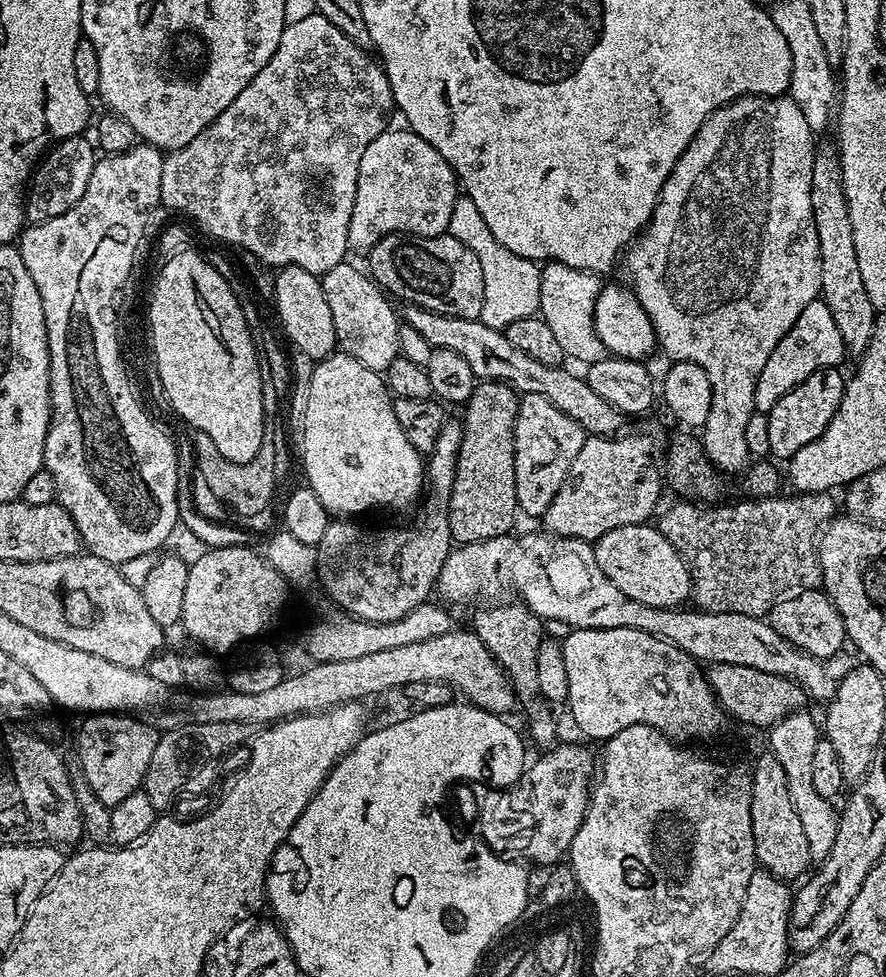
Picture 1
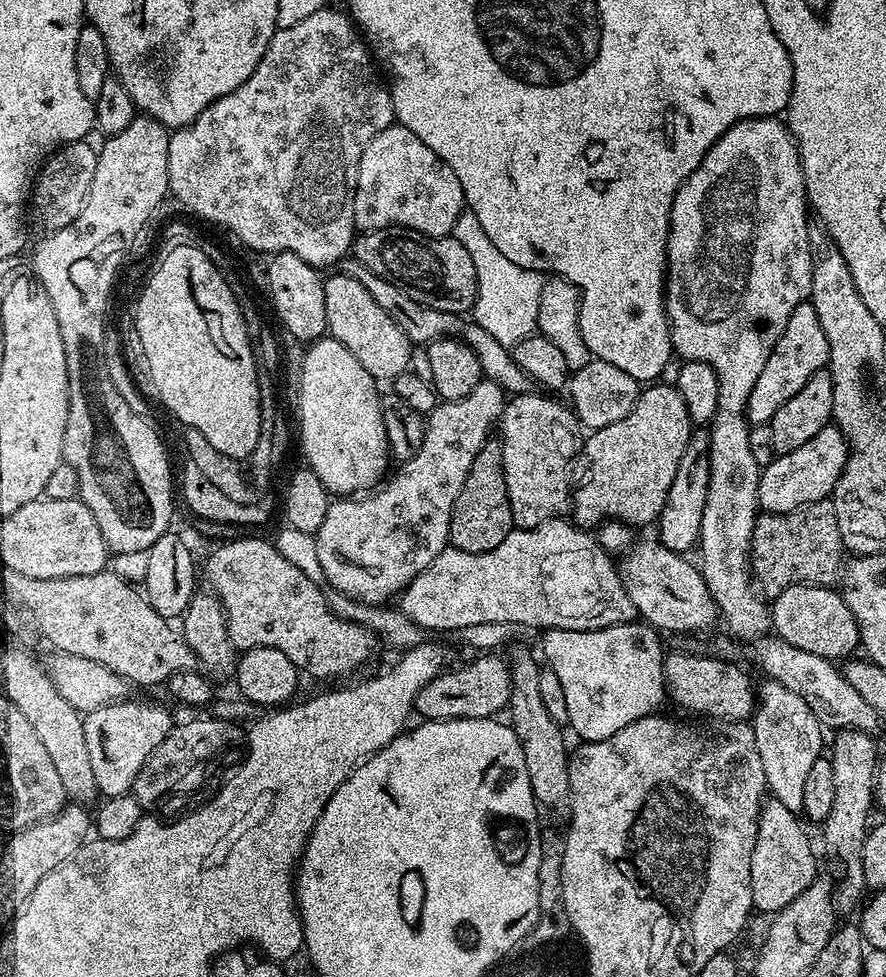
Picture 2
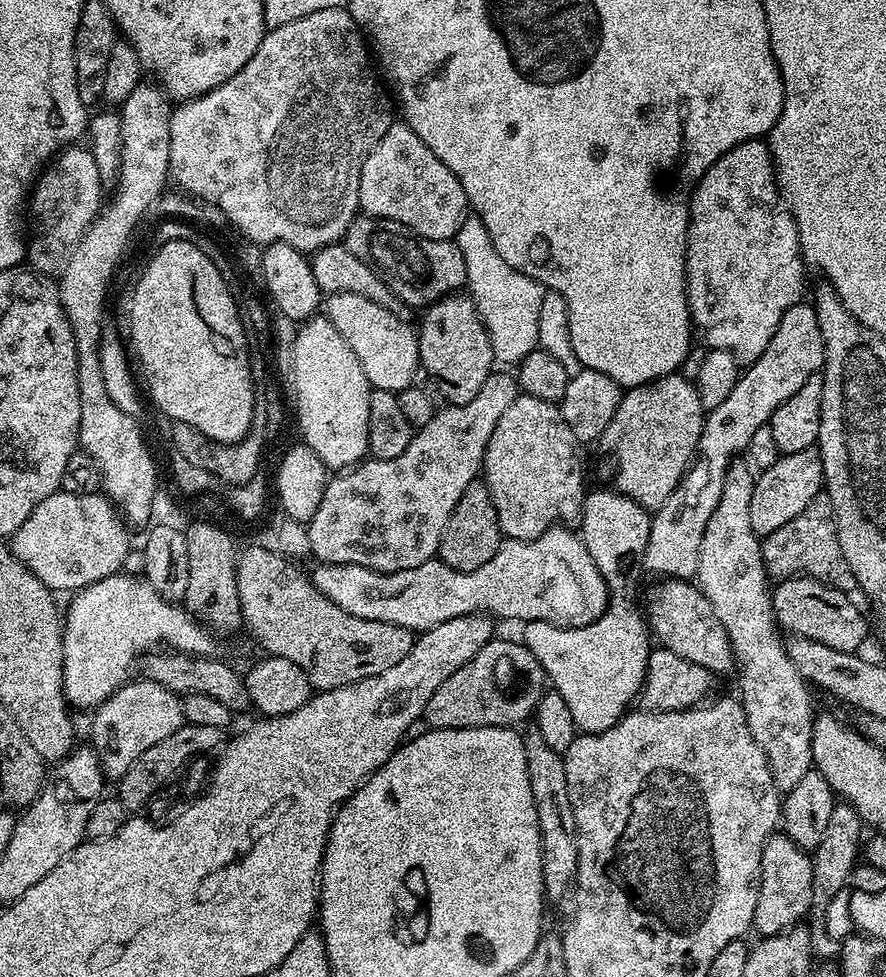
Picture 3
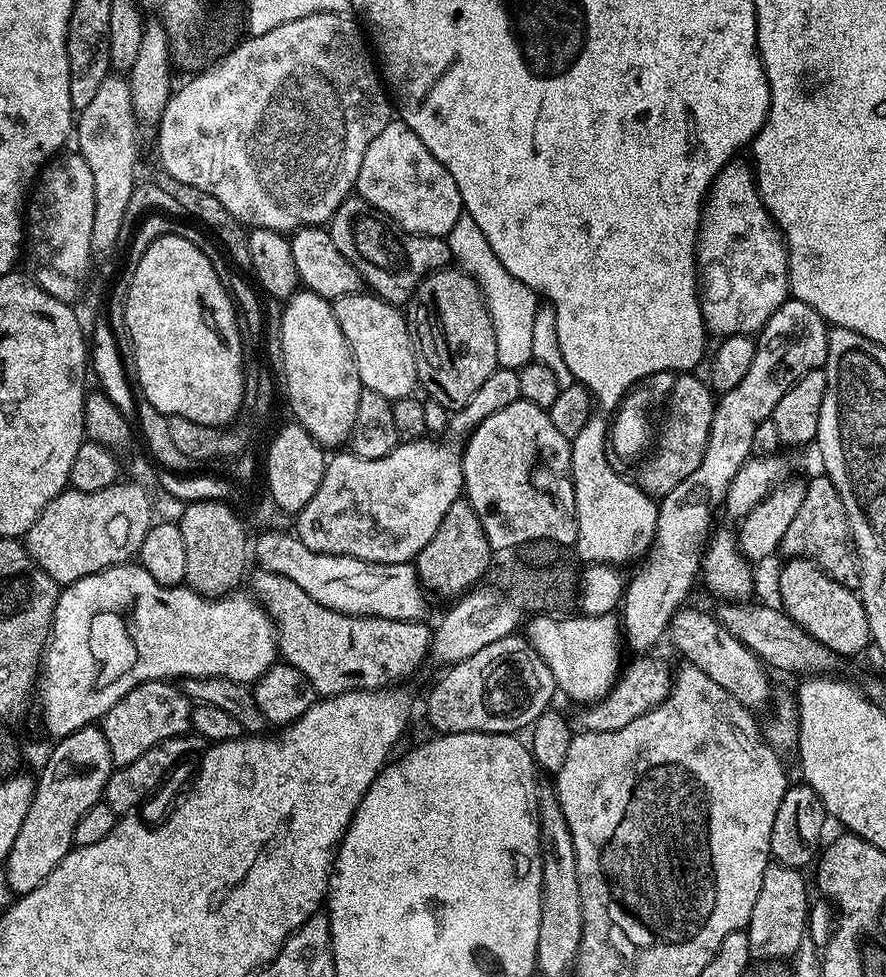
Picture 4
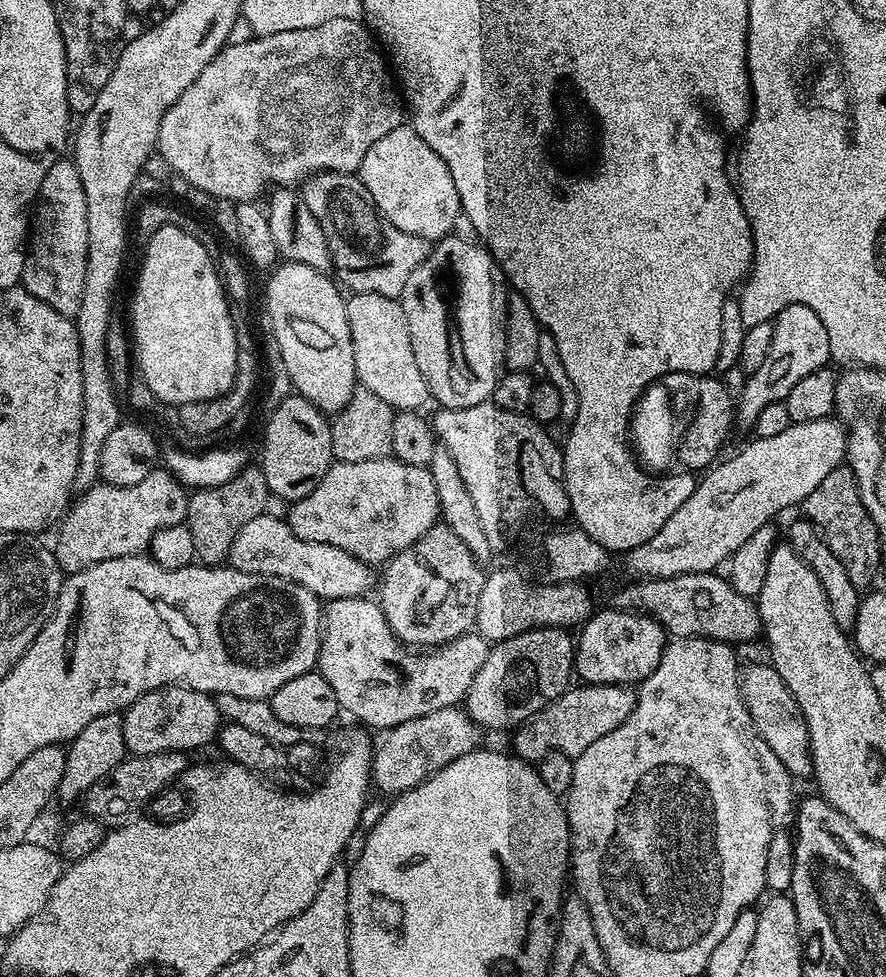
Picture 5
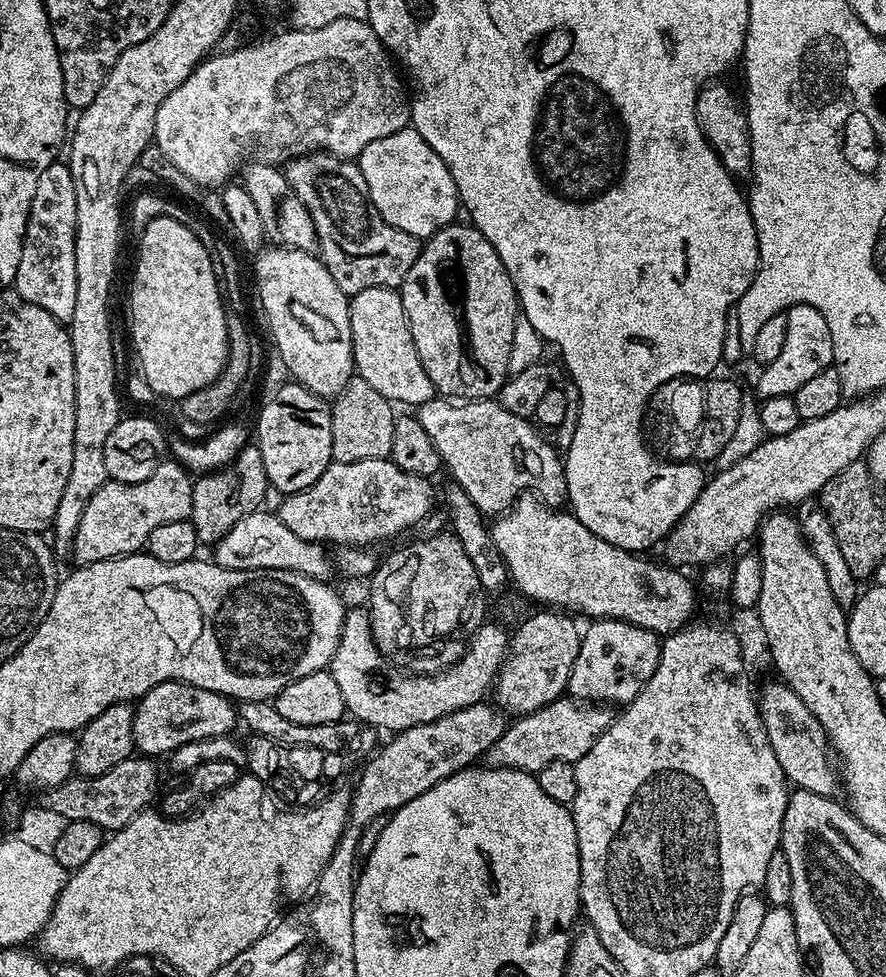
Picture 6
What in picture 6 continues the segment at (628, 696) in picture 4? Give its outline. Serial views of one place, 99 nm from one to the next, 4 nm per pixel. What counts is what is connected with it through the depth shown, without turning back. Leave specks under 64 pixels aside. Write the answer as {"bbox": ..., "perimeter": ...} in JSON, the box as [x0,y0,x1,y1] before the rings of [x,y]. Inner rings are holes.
{"bbox":[483,698,610,774],"perimeter":[[[561,698],[553,700],[544,708],[536,709],[535,712],[521,715],[518,721],[514,720],[509,725],[509,728],[502,734],[502,738],[498,738],[498,742],[494,742],[494,746],[490,746],[490,750],[484,753],[483,763],[489,769],[515,769],[518,772],[539,774],[543,768],[550,766],[555,760],[575,762],[582,759],[586,750],[590,750],[590,746],[594,746],[596,739],[604,733],[610,723],[610,718],[602,712],[579,712],[574,705],[576,704],[571,699]]]}

